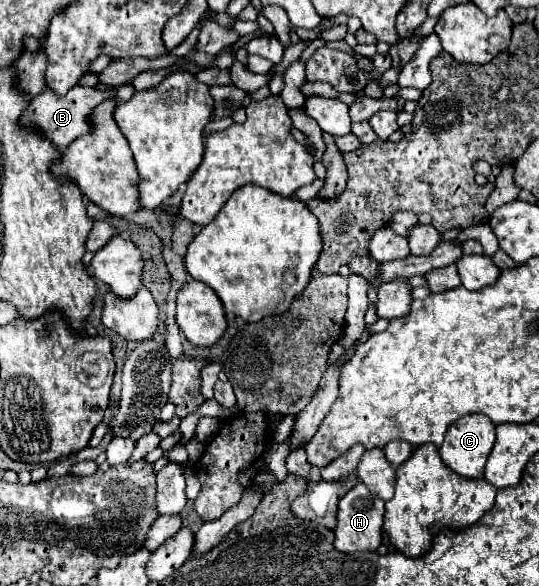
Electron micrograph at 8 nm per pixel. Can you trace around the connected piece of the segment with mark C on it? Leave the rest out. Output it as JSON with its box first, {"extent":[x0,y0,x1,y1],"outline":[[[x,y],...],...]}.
{"extent":[440,414,496,478],"outline":[[[468,414],[468,416],[458,418],[448,428],[446,438],[440,446],[440,456],[442,456],[444,464],[464,478],[482,478],[486,460],[488,460],[492,446],[494,446],[494,428],[496,426],[492,424],[492,420],[484,414]]]}

